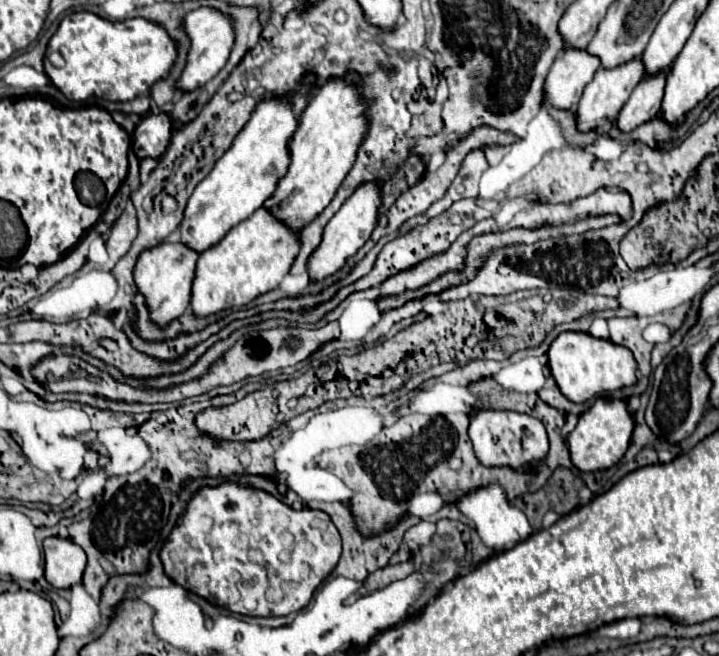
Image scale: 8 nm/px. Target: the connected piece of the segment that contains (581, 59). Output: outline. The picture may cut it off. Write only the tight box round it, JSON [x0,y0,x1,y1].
[544,48,600,108]

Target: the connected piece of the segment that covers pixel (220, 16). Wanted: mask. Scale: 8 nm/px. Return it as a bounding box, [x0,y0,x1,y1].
[176,6,236,92]

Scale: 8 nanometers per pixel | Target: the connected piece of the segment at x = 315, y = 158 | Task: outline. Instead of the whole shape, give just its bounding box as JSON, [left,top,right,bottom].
[264,70,370,230]

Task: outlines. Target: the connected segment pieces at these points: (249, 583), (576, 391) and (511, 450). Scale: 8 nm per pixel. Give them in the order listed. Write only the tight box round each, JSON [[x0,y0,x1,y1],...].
[[160,480,342,616],[548,332,636,402],[468,408,548,468]]

